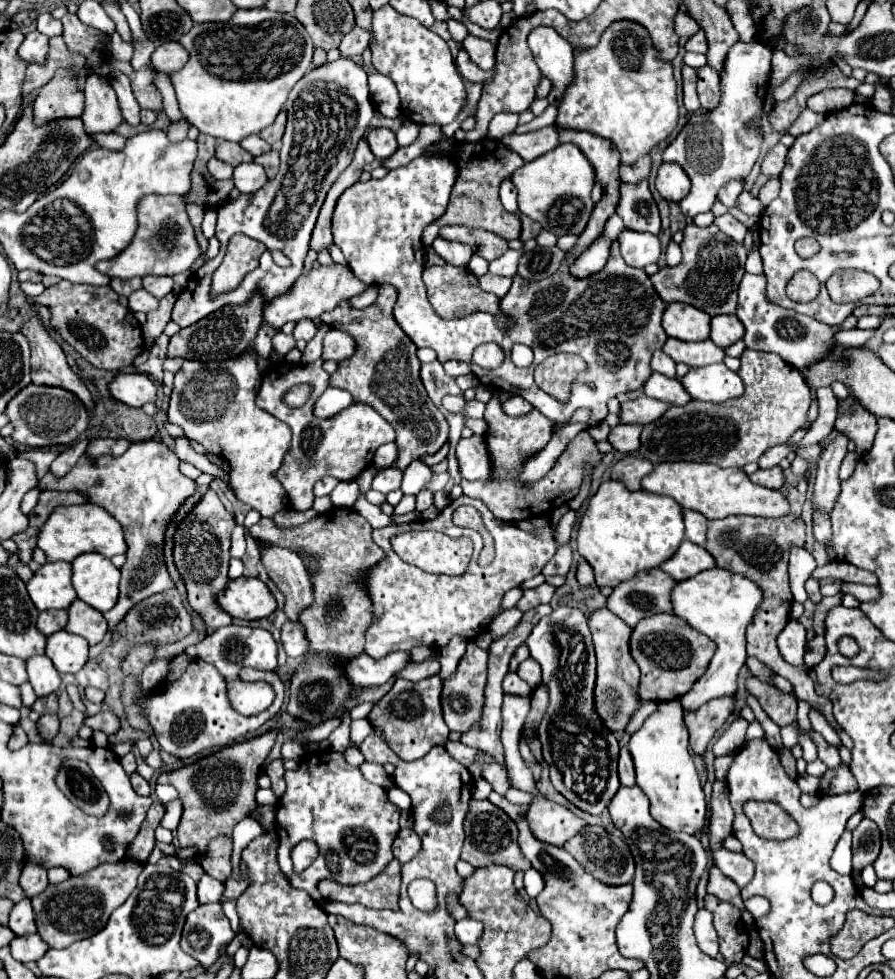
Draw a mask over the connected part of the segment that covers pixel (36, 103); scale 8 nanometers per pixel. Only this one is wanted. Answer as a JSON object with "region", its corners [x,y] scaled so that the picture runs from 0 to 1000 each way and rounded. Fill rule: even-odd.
{"region":[[[64,72],[59,82],[55,86],[50,86],[37,102],[37,125],[39,125],[39,129],[53,127],[53,125],[59,125],[66,121],[88,121],[91,116],[93,116],[93,94],[88,94],[88,78],[82,78],[77,72]]]}

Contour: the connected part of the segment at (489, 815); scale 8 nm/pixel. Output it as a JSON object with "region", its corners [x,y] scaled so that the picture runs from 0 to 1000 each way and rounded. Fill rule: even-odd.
{"region":[[[526,817],[524,829],[520,834],[520,852],[522,858],[517,862],[515,878],[528,883],[531,887],[546,885],[546,883],[564,883],[573,889],[591,889],[593,880],[584,874],[578,864],[578,844],[575,840],[553,821],[546,817]]]}

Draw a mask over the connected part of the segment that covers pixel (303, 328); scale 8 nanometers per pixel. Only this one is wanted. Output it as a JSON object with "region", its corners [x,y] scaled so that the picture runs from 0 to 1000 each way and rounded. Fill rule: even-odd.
{"region":[[[334,327],[332,333],[330,333],[330,337],[327,337],[327,343],[330,343],[330,347],[345,349],[352,343],[352,339],[354,337],[352,337],[352,331],[347,327]]]}

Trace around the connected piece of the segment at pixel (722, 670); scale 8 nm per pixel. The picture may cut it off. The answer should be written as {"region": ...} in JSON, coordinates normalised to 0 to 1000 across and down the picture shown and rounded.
{"region":[[[799,580],[799,582],[781,584],[777,590],[759,594],[750,607],[750,613],[752,613],[752,625],[759,631],[768,633],[777,644],[792,650],[801,658],[803,680],[797,678],[794,680],[797,684],[790,684],[777,697],[772,707],[759,713],[761,723],[765,727],[774,727],[797,713],[823,707],[823,688],[832,680],[832,674],[835,674],[832,644],[835,644],[835,637],[841,633],[848,617],[853,615],[853,603],[848,601],[848,597],[844,597],[837,590],[830,590],[828,586]]]}

